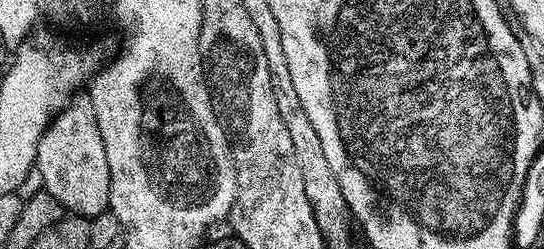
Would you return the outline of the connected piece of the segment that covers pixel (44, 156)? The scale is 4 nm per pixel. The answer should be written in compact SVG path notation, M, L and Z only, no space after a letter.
M75 95L66 107L51 120L46 128L46 133L43 134L38 143L36 169L43 176L43 189L48 194L52 194L52 198L56 198L56 202L60 202L67 213L93 218L109 209L108 156L104 154L104 138L100 138L100 126L96 122L96 114L89 95Z

